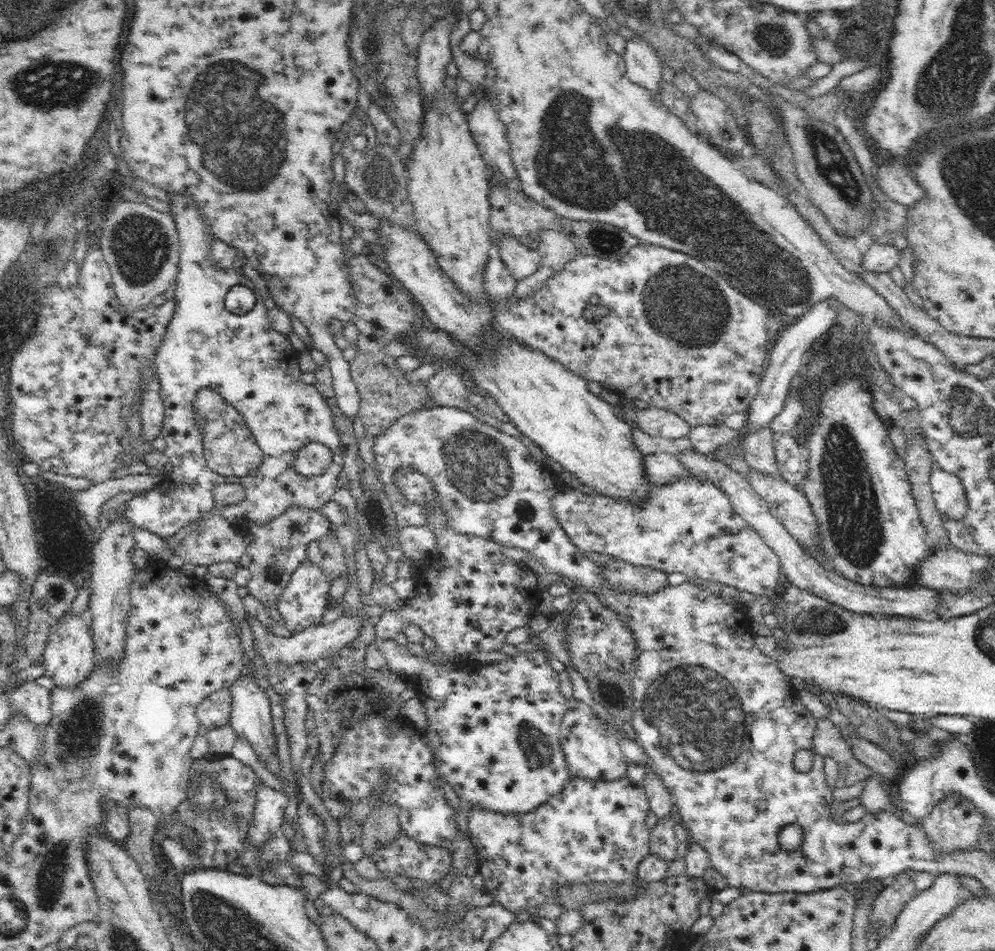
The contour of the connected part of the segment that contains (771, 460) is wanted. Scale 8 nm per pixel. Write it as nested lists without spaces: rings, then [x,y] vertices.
[[[770,427],[756,431],[747,440],[745,459],[752,470],[760,473],[760,476],[782,477],[773,441],[773,430]]]

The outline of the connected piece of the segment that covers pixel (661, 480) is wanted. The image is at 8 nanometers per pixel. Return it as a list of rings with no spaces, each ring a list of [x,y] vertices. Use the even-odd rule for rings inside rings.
[[[672,450],[664,453],[650,453],[642,458],[642,477],[648,485],[664,485],[672,482],[686,470],[676,461]]]

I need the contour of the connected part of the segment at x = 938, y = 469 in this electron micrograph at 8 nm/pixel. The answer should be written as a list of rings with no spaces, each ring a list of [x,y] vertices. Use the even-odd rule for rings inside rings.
[[[933,455],[930,462],[929,479],[937,510],[950,518],[962,519],[966,512],[966,497],[961,480],[956,473],[946,472]]]

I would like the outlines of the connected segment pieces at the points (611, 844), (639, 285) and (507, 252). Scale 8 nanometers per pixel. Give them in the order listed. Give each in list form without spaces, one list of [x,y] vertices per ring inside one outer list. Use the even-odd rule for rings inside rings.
[[[624,775],[615,781],[591,781],[590,779],[583,779],[580,777],[571,777],[568,782],[556,792],[552,794],[548,800],[544,800],[542,804],[538,804],[536,808],[528,810],[528,812],[496,812],[495,810],[488,810],[481,804],[471,804],[468,810],[468,832],[472,840],[475,840],[479,862],[479,873],[482,874],[484,881],[484,892],[490,894],[492,902],[502,905],[509,911],[518,910],[518,908],[525,908],[527,912],[533,915],[536,912],[536,906],[540,902],[552,900],[552,888],[556,884],[566,884],[566,882],[608,882],[612,885],[618,885],[625,880],[630,880],[638,875],[639,864],[651,853],[650,836],[651,830],[646,824],[646,813],[650,809],[649,798],[645,793],[644,787],[637,786],[632,783],[630,778]]]
[[[640,242],[629,252],[626,252],[622,258],[616,258],[616,260],[578,254],[572,261],[568,262],[564,270],[557,272],[540,290],[536,290],[531,296],[518,295],[494,298],[484,294],[482,302],[490,310],[493,322],[501,330],[510,330],[518,340],[543,350],[548,354],[548,357],[560,361],[566,369],[583,379],[595,380],[603,388],[610,387],[620,396],[632,398],[632,400],[642,400],[650,407],[674,411],[694,427],[700,425],[714,426],[720,425],[724,418],[735,412],[748,413],[750,403],[756,396],[763,377],[764,368],[762,366],[768,360],[766,358],[766,352],[768,352],[766,350],[766,340],[768,340],[766,320],[768,320],[768,314],[752,297],[754,295],[752,290],[745,288],[737,278],[726,274],[726,279],[730,281],[730,284],[728,284],[718,272],[704,270],[704,274],[702,274],[700,268],[704,268],[704,264],[688,254],[664,246]]]
[[[514,240],[506,242],[495,253],[502,258],[510,271],[516,283],[516,291],[520,288],[522,280],[530,278],[538,270],[539,265],[543,264],[542,256],[536,249],[528,249]]]

